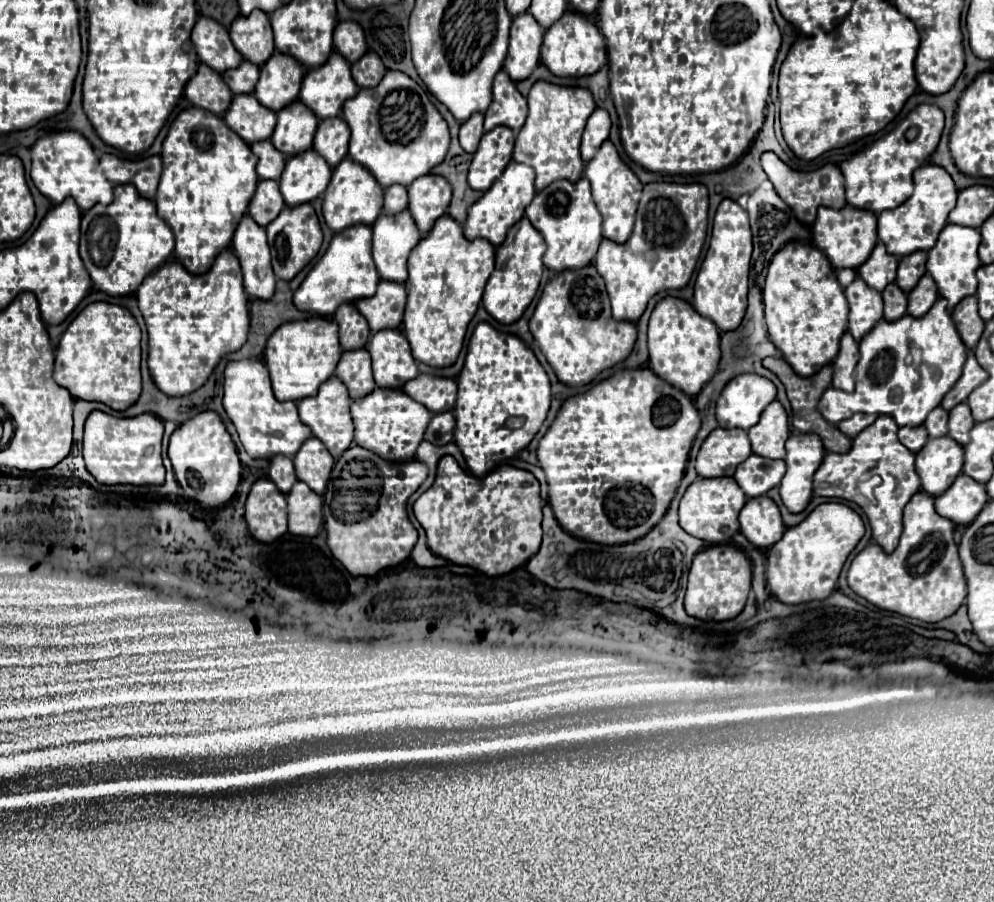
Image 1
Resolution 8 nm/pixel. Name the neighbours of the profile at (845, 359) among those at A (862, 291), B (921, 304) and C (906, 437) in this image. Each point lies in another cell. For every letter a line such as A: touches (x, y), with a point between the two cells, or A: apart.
A: touches (852, 336)
B: apart
C: apart

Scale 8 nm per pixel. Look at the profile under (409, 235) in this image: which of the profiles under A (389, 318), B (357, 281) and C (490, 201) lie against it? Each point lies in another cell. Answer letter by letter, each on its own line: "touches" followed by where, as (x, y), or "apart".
A: touches (392, 280)
B: touches (372, 254)
C: apart

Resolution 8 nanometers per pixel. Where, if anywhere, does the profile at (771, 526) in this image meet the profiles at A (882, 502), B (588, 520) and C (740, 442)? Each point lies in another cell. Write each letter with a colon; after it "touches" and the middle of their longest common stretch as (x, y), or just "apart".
A: apart
B: apart
C: apart

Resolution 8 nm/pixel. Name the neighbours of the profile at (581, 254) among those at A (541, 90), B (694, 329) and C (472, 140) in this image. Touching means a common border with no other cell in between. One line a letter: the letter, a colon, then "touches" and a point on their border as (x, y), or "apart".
A: touches (558, 180)
B: apart
C: apart

